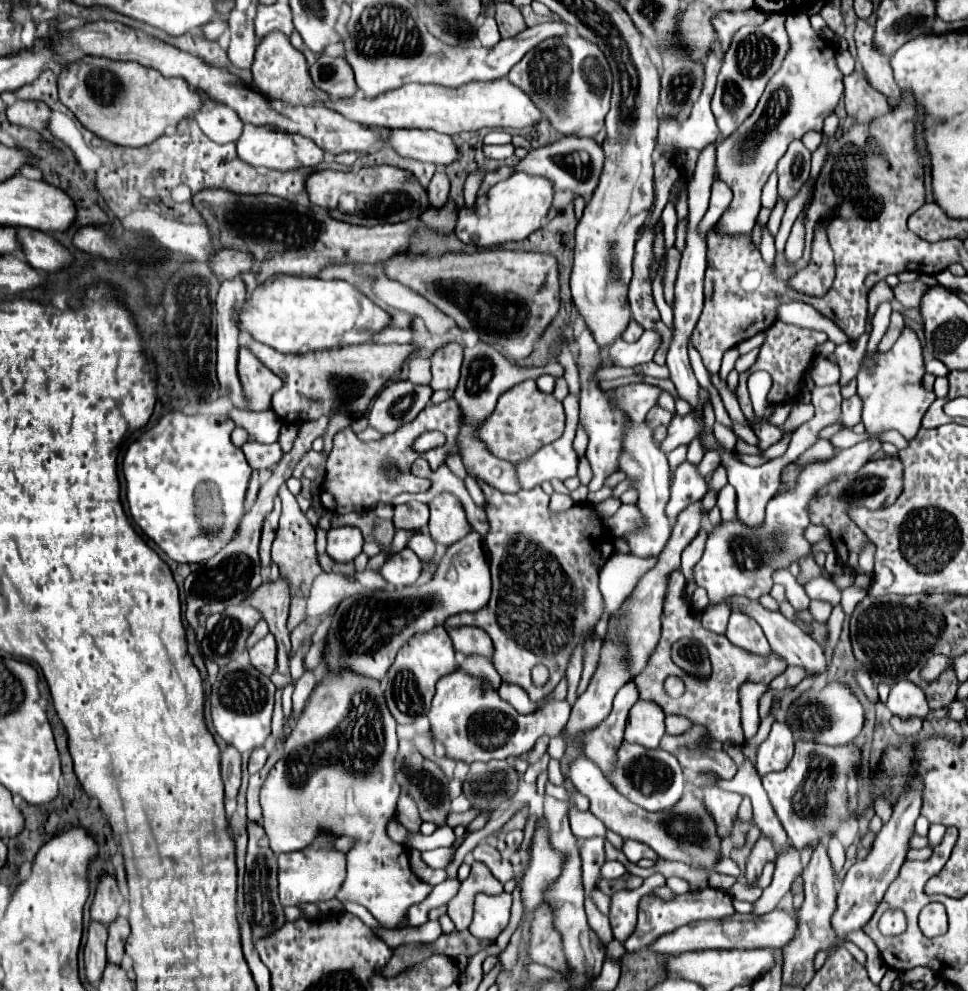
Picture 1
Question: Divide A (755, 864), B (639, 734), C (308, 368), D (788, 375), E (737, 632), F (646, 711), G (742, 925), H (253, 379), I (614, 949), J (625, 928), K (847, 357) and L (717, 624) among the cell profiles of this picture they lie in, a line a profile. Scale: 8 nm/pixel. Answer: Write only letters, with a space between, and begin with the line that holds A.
A
B F
C
D
E
G
H
I
J
K
L

